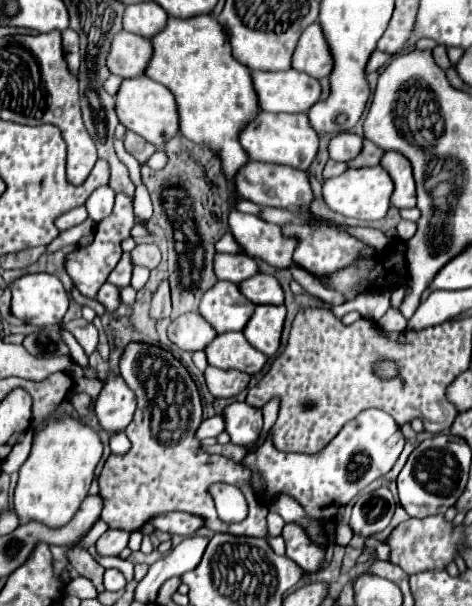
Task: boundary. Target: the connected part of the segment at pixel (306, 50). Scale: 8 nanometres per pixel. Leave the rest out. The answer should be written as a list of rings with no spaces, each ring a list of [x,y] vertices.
[[[318,22],[302,32],[292,60],[296,70],[312,74],[318,80],[332,72],[332,52],[328,50],[328,42]]]

